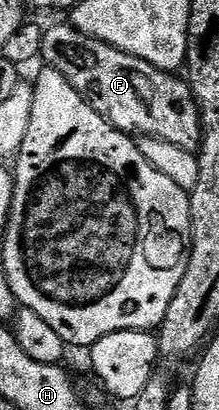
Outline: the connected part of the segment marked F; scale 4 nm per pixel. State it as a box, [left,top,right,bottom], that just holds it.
[41,23,202,154]

